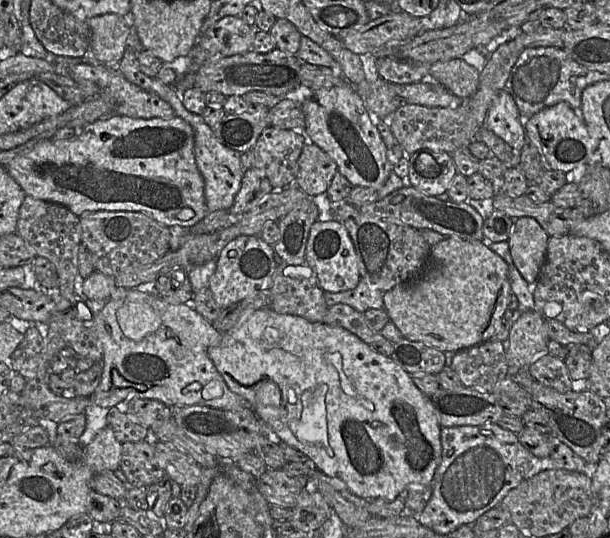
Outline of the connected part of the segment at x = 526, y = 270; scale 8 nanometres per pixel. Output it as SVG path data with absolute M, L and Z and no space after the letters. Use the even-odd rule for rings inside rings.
M532 217L513 219L507 240L513 263L527 283L536 282L543 265L549 235Z

